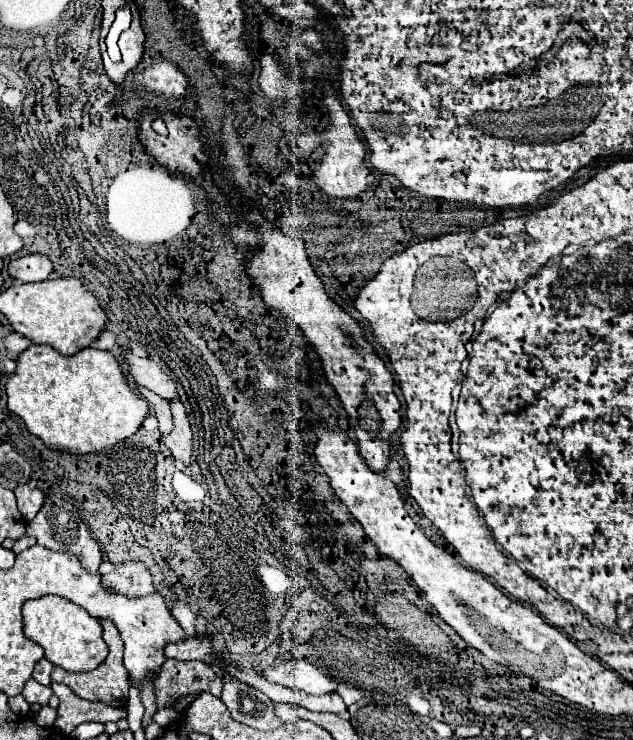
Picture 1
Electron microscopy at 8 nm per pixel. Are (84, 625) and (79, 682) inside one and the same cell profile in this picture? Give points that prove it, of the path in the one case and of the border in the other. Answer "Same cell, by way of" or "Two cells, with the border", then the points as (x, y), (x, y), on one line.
Two cells, with the border (54, 666), (63, 667), (67, 671), (78, 673), (92, 671), (100, 664), (103, 664), (108, 655), (108, 645), (103, 639), (102, 627), (98, 619)

